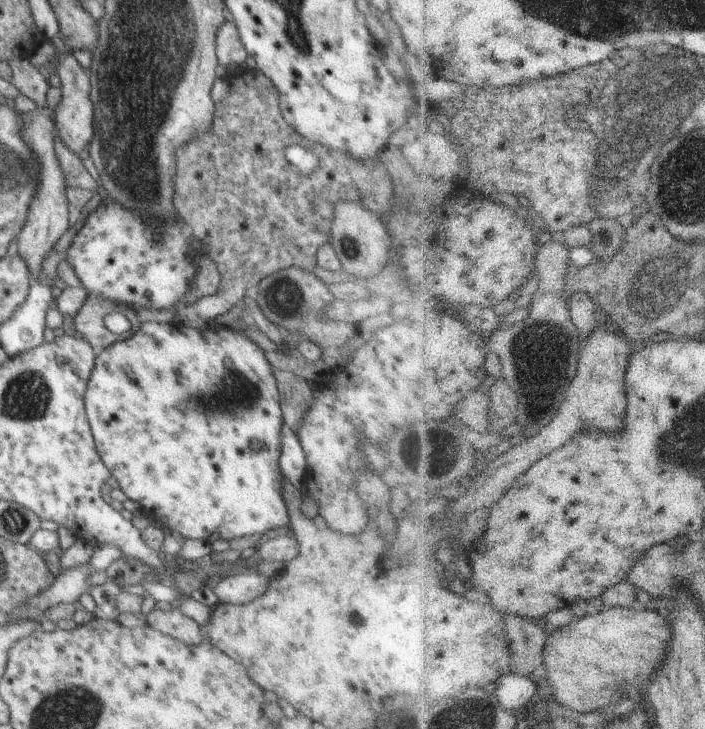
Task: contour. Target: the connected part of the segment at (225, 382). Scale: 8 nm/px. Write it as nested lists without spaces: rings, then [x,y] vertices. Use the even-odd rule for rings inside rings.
[[[145,322],[138,331],[127,340],[108,345],[98,350],[95,355],[95,365],[90,375],[85,392],[85,413],[90,423],[91,433],[96,450],[105,464],[118,481],[119,488],[128,499],[138,502],[144,512],[151,517],[162,520],[167,529],[177,531],[184,538],[204,540],[212,544],[215,540],[234,540],[252,534],[275,534],[282,532],[289,522],[287,508],[282,499],[283,477],[279,470],[281,451],[281,428],[284,424],[280,408],[280,393],[274,371],[266,359],[266,353],[246,333],[231,330],[218,324],[209,324],[200,329],[188,326],[170,326],[166,323]],[[182,370],[186,380],[192,380],[192,386],[182,388]],[[255,438],[262,442],[262,450],[250,450],[250,440]]]

